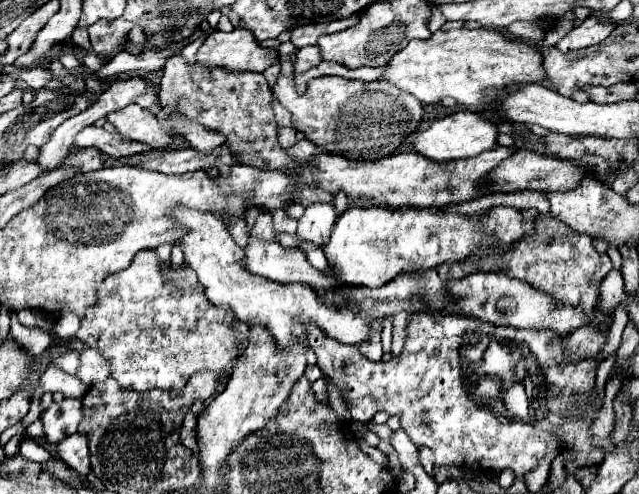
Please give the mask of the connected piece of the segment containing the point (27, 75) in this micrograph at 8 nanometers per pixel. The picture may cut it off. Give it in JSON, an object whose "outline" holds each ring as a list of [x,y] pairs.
{"outline":[[[38,66],[38,68],[28,68],[28,70],[18,70],[18,80],[32,88],[32,90],[38,90],[38,88],[44,88],[46,82],[54,80],[54,72],[48,68],[48,66]]]}

